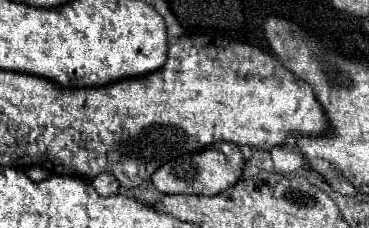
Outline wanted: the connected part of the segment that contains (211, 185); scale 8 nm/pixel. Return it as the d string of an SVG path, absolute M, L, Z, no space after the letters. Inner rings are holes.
M221 141L203 151L187 153L179 161L169 161L169 163L161 165L151 175L151 183L155 189L159 189L161 193L167 193L167 195L171 195L171 193L217 195L217 193L225 191L227 187L233 187L233 183L237 183L237 179L243 173L243 165L245 165L245 159L243 159L239 147Z

